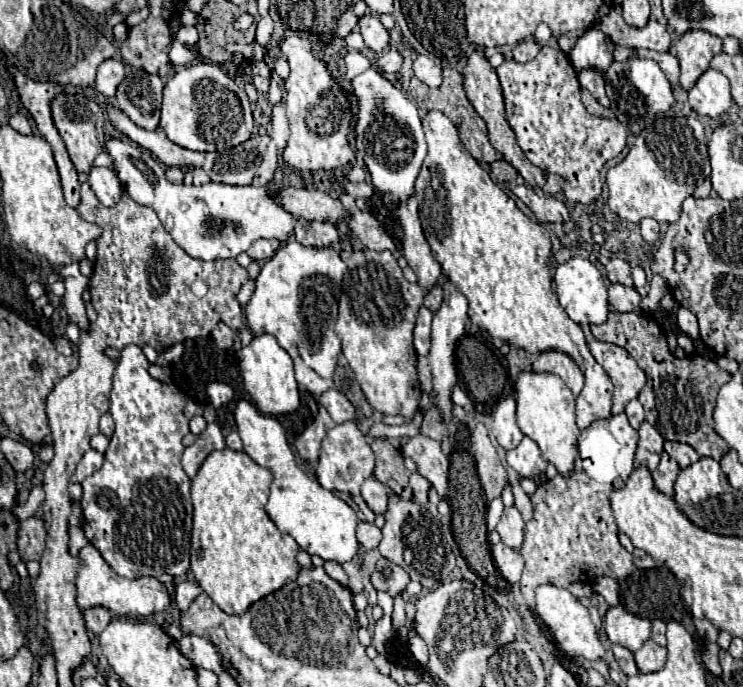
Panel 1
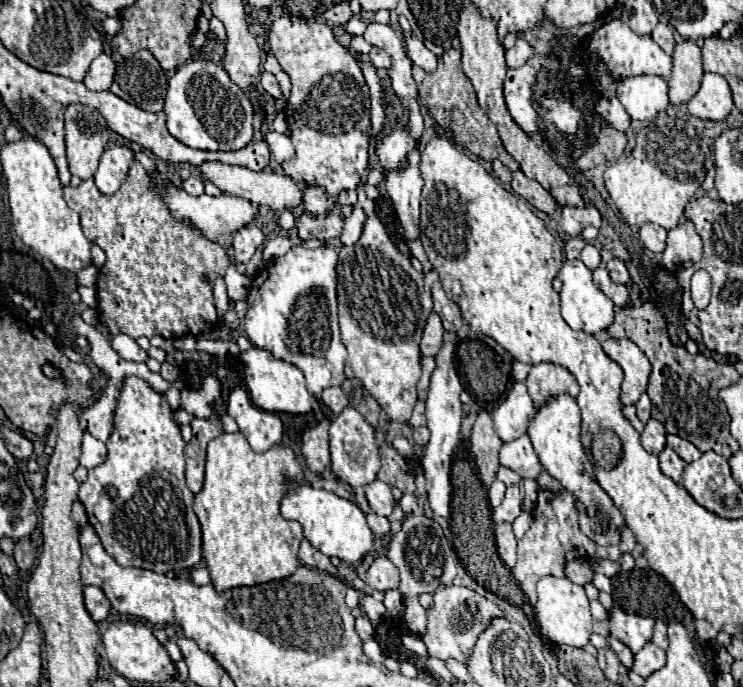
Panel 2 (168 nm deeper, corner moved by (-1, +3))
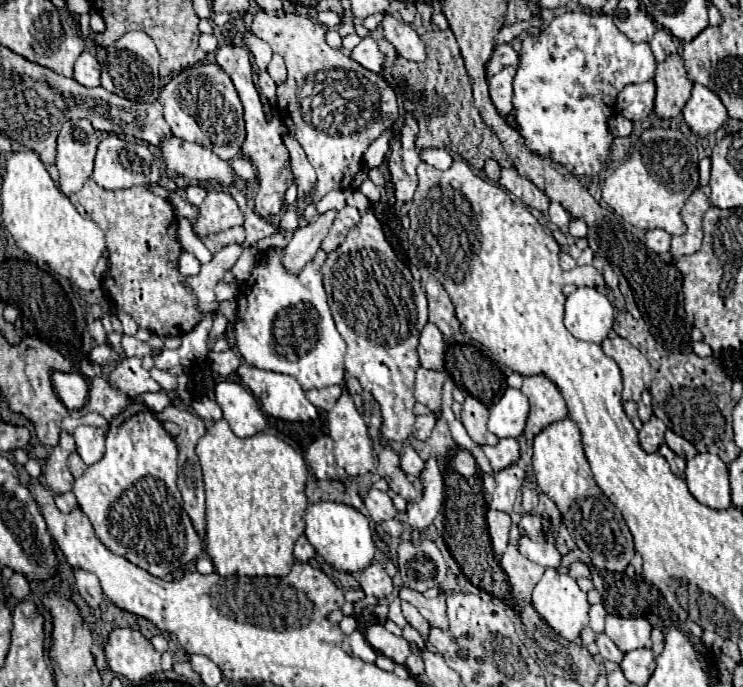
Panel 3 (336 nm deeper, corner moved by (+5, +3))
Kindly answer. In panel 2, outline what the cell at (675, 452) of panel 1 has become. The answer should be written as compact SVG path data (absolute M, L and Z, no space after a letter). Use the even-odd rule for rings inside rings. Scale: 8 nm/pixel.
M668 434L668 446L684 460L684 462L692 462L692 460L698 460L702 456L702 452L688 440L680 438L680 436L672 436Z

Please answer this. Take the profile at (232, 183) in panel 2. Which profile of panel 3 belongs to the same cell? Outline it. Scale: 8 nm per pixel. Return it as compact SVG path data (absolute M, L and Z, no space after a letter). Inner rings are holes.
M166 136L158 148L168 170L190 182L232 184L234 180L234 170L230 164L200 144L192 144L176 136Z

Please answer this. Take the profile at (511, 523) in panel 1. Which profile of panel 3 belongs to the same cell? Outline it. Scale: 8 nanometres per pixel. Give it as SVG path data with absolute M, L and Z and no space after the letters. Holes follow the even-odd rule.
M510 464L508 468L496 472L496 490L492 494L490 508L502 510L502 512L512 512L516 494L524 482L524 468L520 464Z

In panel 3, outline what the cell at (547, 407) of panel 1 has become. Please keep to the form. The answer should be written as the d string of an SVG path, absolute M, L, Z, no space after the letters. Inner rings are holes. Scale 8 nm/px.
M564 418L556 424L550 424L534 438L534 476L540 492L544 492L560 510L562 524L568 528L576 546L586 552L592 560L592 566L598 570L624 572L634 556L632 534L620 514L620 510L604 496L598 484L592 478L588 460L584 456L584 448L580 442L580 430L570 420ZM588 498L588 512L584 512L584 504Z

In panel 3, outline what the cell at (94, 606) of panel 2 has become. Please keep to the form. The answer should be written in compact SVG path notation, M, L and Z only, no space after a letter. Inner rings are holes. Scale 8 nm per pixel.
M82 568L74 570L74 578L76 578L76 588L80 596L88 602L90 608L98 608L98 604L102 602L102 588L98 578L92 572L86 572Z

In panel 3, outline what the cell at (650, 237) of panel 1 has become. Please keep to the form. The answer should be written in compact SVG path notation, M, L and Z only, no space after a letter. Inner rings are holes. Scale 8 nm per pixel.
M648 230L646 232L646 246L656 254L666 254L670 250L670 234L664 230Z

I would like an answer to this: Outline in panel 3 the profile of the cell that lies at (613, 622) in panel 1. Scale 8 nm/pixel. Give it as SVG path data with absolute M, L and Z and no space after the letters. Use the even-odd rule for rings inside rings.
M606 616L606 630L604 630L614 644L622 652L632 652L636 648L650 648L650 632L652 626L644 618L620 618L620 616Z

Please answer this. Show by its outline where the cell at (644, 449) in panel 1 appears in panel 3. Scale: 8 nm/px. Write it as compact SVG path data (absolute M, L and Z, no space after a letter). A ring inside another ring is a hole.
M652 416L644 428L640 430L640 446L646 450L646 452L658 452L660 444L664 444L664 432L666 432L666 426L662 420L658 420L656 416Z

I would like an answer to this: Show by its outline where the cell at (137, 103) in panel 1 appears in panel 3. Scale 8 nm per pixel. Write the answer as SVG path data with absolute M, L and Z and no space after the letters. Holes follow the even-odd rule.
M132 30L120 36L110 46L98 46L96 60L102 70L102 86L122 98L134 100L134 102L154 102L160 94L160 78L158 78L158 64L160 56L152 42L152 38L146 32Z

